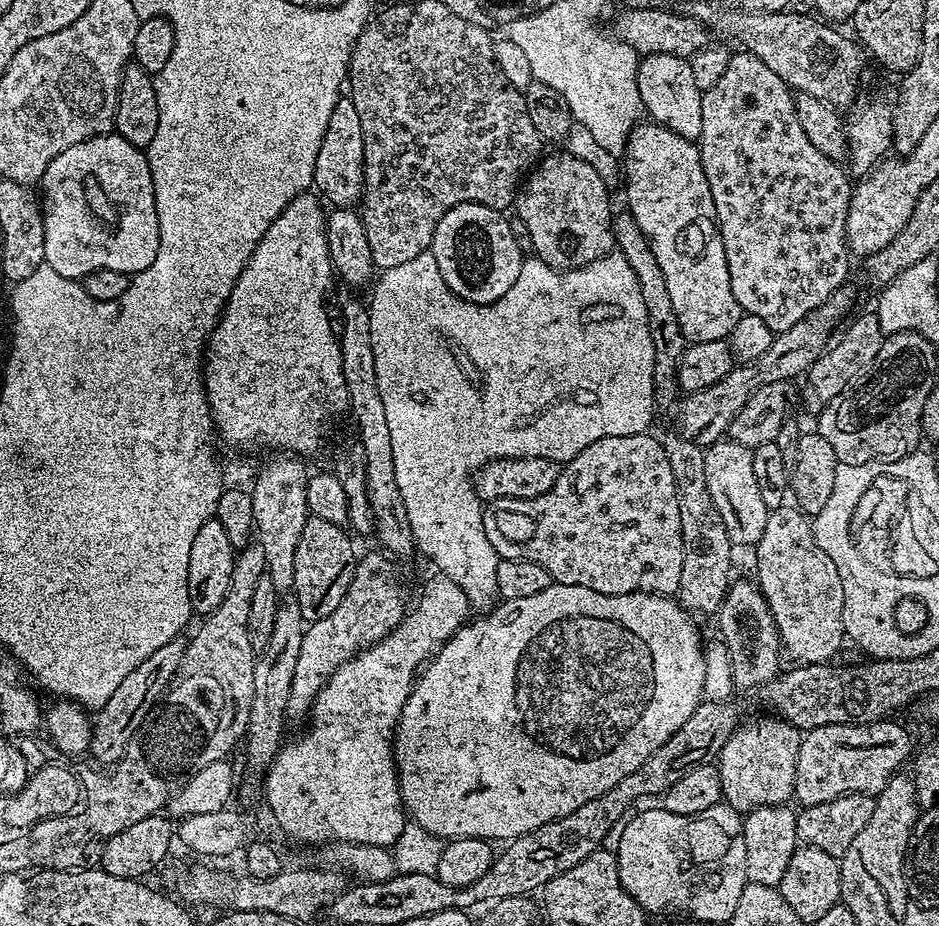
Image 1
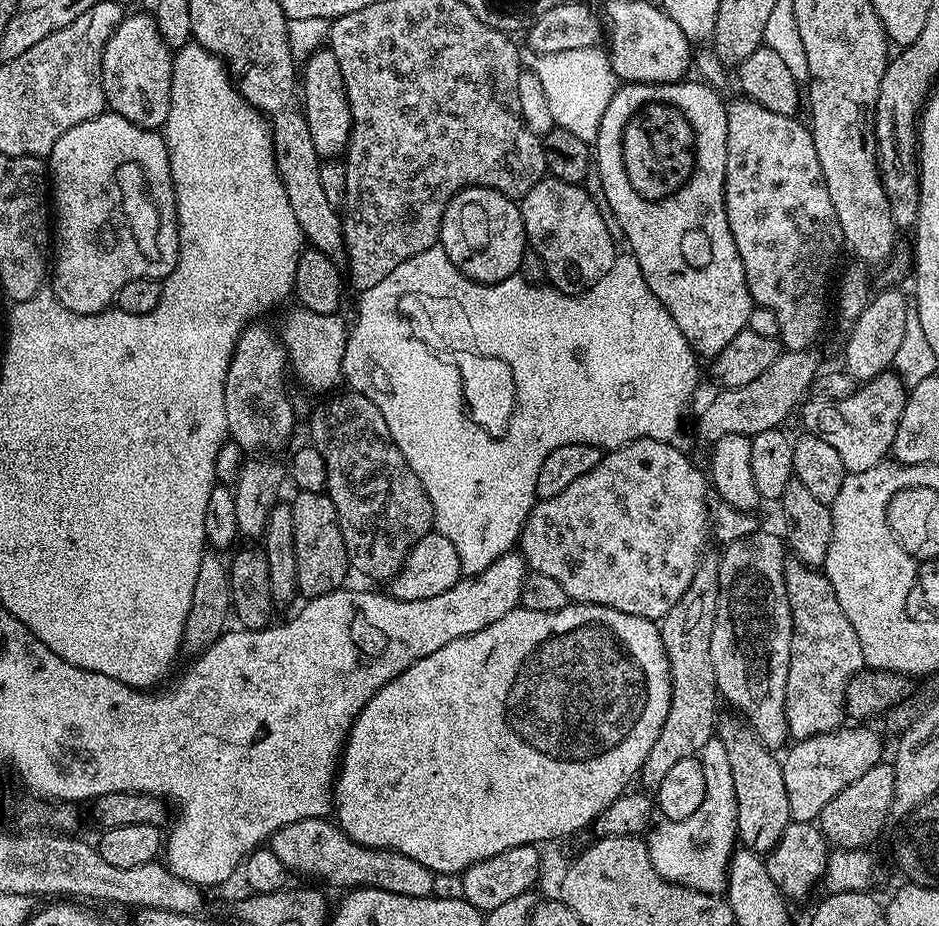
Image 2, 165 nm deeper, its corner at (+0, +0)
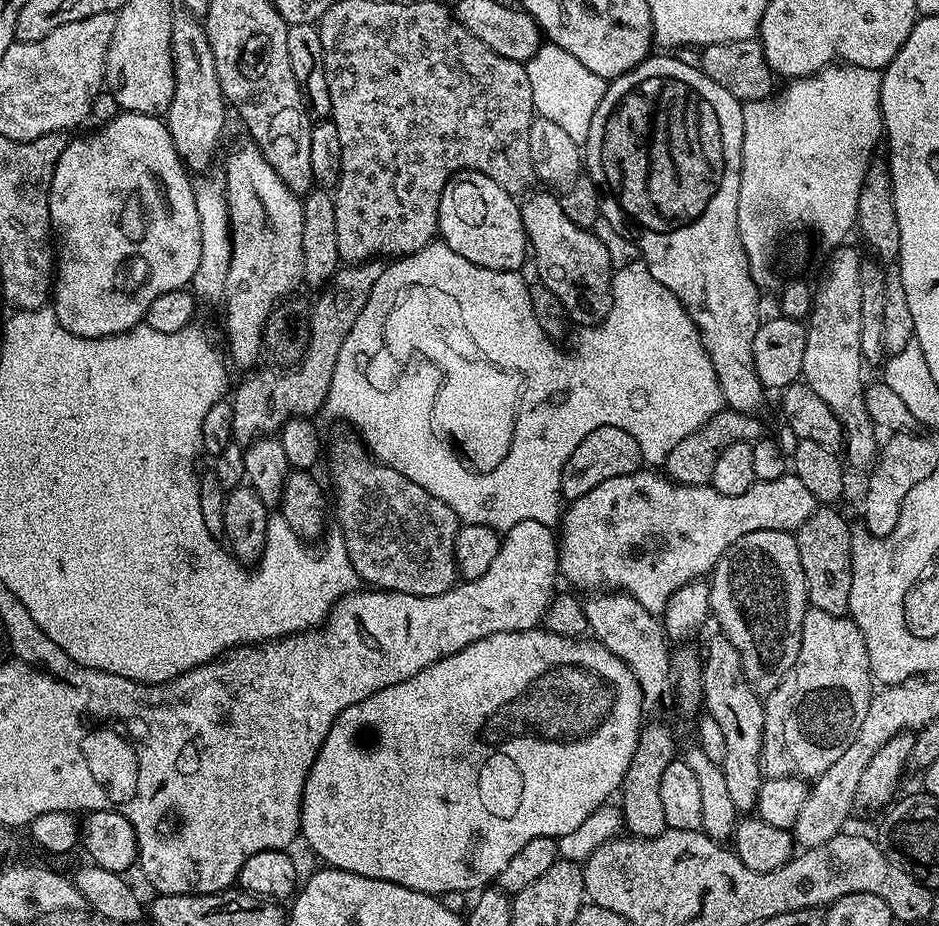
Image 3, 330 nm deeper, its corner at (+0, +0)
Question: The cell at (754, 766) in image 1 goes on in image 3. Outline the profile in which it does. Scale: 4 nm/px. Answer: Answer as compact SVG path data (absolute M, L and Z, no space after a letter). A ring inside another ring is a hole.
M754 530L754 534L746 534L738 538L722 554L716 567L710 573L710 616L719 631L730 642L734 642L734 650L738 650L738 658L742 658L742 670L746 682L761 698L766 698L786 678L790 666L798 658L800 639L802 638L802 622L810 607L806 590L806 574L802 574L802 558L798 558L798 542L790 532L778 530Z

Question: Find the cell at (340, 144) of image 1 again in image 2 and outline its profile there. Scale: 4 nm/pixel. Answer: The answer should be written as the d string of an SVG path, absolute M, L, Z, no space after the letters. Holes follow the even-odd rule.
M321 46L315 52L311 52L303 64L302 107L305 120L309 124L314 148L324 160L343 157L348 151L352 133L352 115L342 82L342 66L338 66L338 58L334 58L331 48L327 46Z

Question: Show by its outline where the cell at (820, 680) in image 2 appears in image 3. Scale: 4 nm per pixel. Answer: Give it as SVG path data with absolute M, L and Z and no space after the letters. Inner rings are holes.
M809 607L802 622L798 658L794 666L790 666L786 678L782 678L780 685L764 700L761 772L768 778L815 778L823 774L827 768L834 766L834 761L841 754L846 754L846 746L854 742L873 695L874 677L860 627L847 615L835 616L826 614L826 610Z

